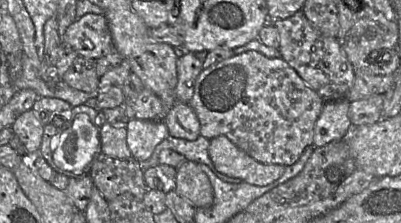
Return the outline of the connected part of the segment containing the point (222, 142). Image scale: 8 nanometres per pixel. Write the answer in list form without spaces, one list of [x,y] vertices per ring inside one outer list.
[[[224,135],[210,139],[208,155],[219,172],[256,186],[274,182],[285,169],[283,165],[258,162]]]

